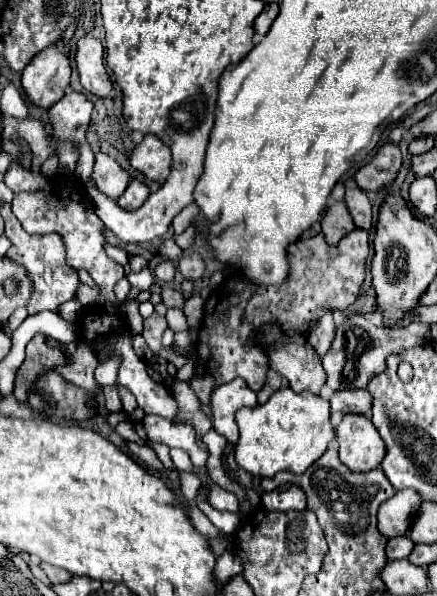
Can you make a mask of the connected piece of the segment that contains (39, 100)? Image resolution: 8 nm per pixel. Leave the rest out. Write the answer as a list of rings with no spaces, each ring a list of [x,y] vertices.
[[[62,38],[32,58],[22,72],[22,88],[36,106],[50,108],[66,94],[70,70],[68,38]]]

